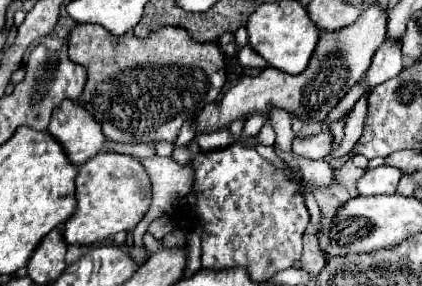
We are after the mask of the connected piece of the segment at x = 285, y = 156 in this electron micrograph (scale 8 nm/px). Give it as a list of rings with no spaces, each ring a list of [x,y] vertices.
[[[277,150],[277,156],[287,162],[287,166],[293,170],[293,174],[299,174],[303,182],[311,182],[313,186],[325,186],[333,182],[333,170],[325,160],[309,160],[305,156],[299,156],[295,152],[281,152]]]

